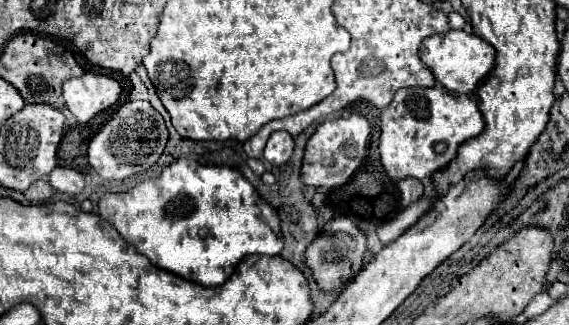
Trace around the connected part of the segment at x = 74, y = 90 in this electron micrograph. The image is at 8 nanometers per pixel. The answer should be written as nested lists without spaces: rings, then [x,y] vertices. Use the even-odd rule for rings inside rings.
[[[85,72],[63,84],[65,104],[79,122],[87,122],[101,110],[113,106],[119,94],[121,86],[117,80],[95,72]]]

